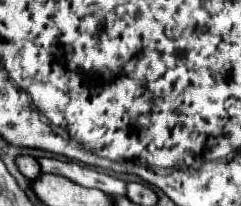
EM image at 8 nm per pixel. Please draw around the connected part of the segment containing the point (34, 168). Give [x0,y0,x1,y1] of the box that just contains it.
[16,155,40,179]

